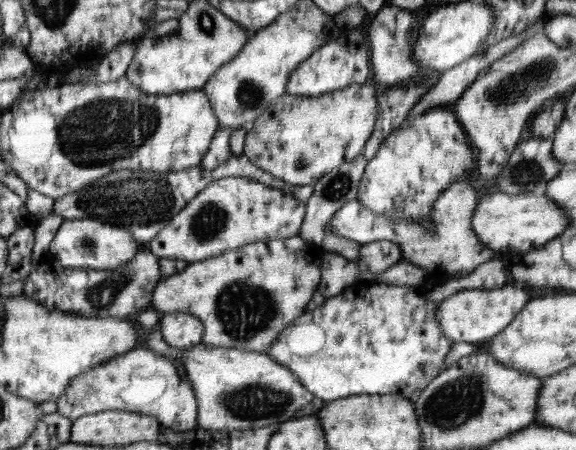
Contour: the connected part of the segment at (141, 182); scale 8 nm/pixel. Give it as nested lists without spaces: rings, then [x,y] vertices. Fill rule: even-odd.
[[[234,156],[214,170],[203,169],[200,165],[196,168],[184,170],[184,172],[170,173],[149,173],[122,169],[118,172],[110,172],[90,183],[82,189],[69,193],[68,196],[59,197],[56,200],[38,193],[31,187],[28,188],[28,198],[24,203],[28,206],[28,213],[35,219],[48,214],[58,214],[64,220],[93,218],[102,222],[121,223],[123,228],[131,229],[139,242],[148,243],[154,236],[172,219],[180,213],[186,204],[198,195],[212,181],[231,177],[241,176],[251,178],[254,181],[262,181],[268,186],[281,189],[284,193],[290,194],[304,202],[313,192],[313,186],[290,185],[281,181],[275,176],[268,176],[268,173],[260,170],[246,156]]]

